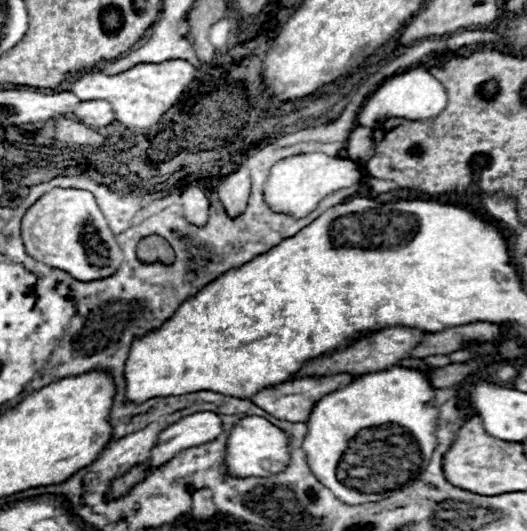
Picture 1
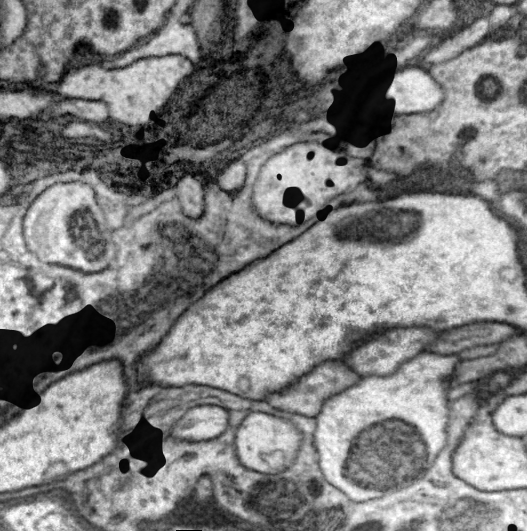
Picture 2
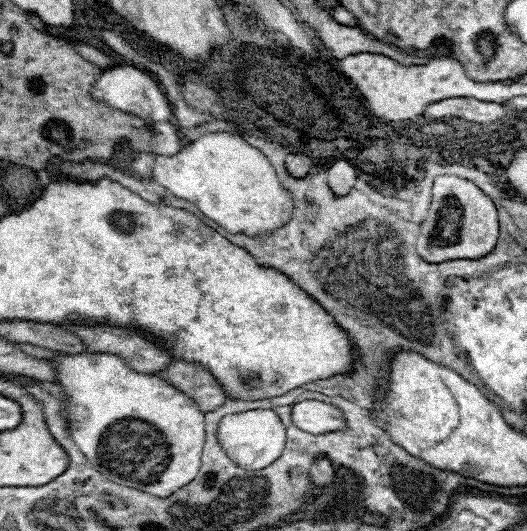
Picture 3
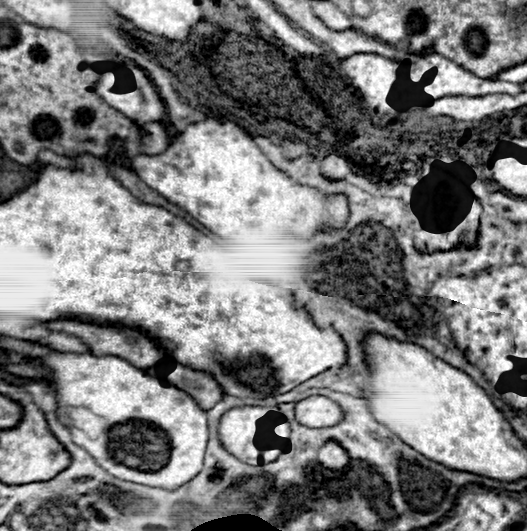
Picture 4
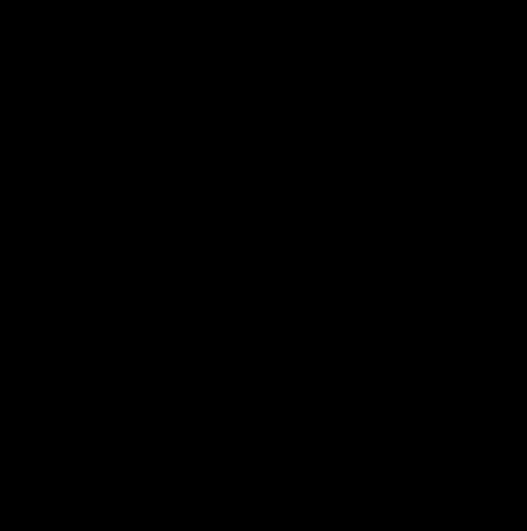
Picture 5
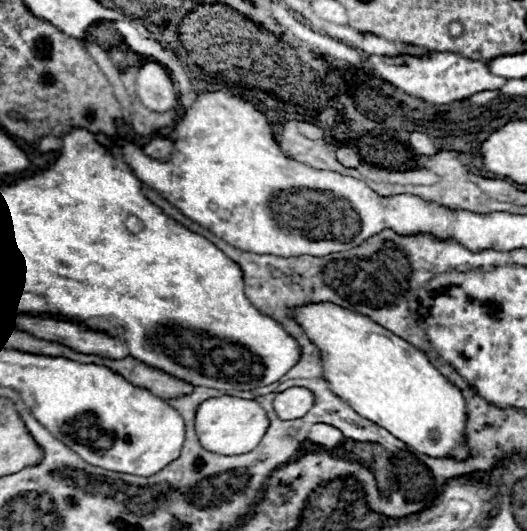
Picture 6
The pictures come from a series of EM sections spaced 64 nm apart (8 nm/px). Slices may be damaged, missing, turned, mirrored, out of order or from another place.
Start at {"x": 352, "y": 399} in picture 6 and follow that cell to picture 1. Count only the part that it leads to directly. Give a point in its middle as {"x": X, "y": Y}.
{"x": 61, "y": 428}

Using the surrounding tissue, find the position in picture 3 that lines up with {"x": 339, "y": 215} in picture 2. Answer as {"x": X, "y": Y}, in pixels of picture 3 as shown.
{"x": 187, "y": 215}

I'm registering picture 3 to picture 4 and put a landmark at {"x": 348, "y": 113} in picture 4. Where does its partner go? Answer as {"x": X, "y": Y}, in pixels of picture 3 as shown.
{"x": 357, "y": 114}

